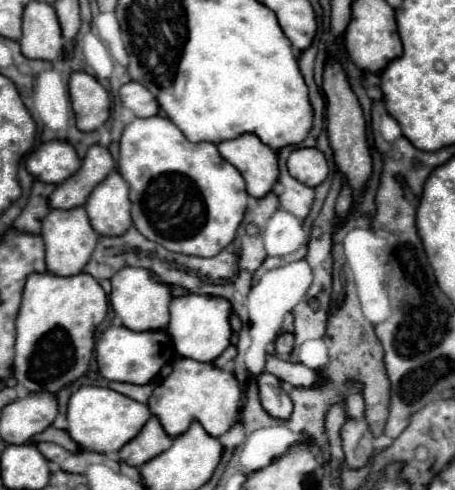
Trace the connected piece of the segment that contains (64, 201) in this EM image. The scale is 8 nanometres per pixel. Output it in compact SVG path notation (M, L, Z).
M94 144L88 148L80 170L64 180L50 196L50 206L70 210L86 202L88 194L114 170L114 158L106 146Z

